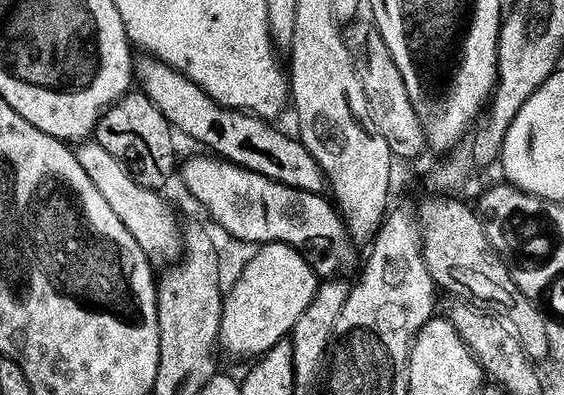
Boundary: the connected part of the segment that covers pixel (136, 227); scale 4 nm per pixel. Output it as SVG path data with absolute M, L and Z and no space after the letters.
M94 138L84 139L74 145L73 151L77 162L81 162L81 170L89 174L89 182L97 186L97 191L105 197L105 202L121 218L125 230L137 238L137 246L145 250L148 260L155 266L167 266L174 261L181 252L181 228L175 225L176 213L169 207L156 189L141 186L129 174L129 170L109 150L105 150Z

